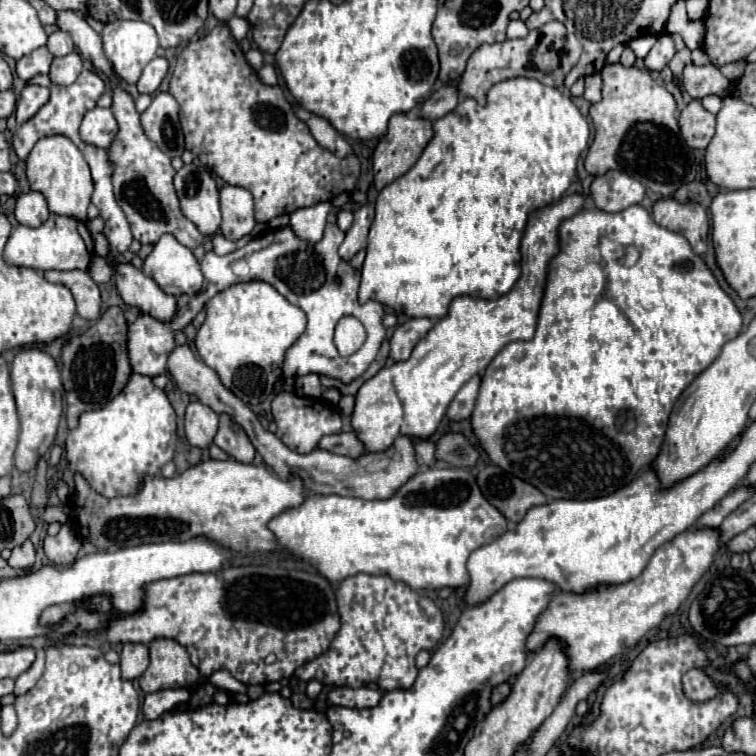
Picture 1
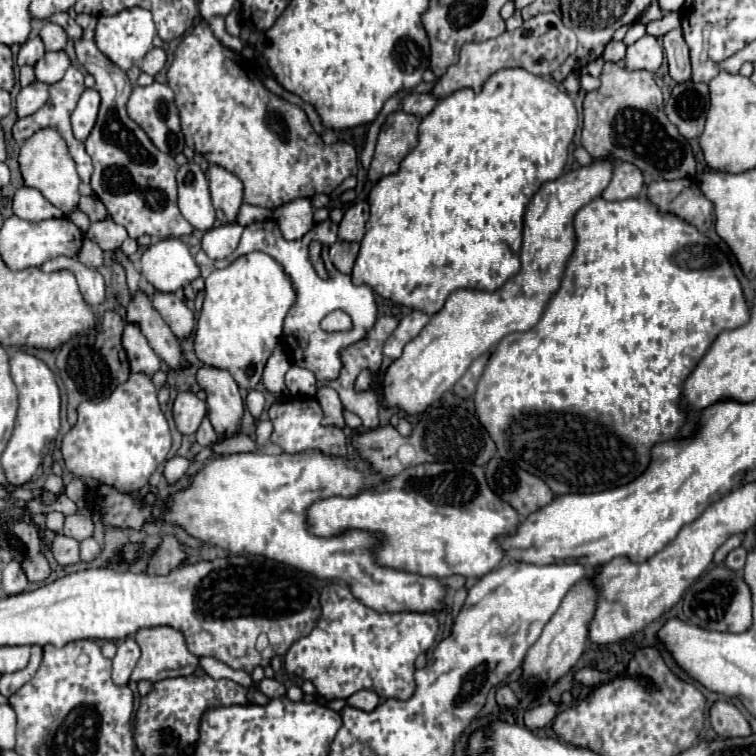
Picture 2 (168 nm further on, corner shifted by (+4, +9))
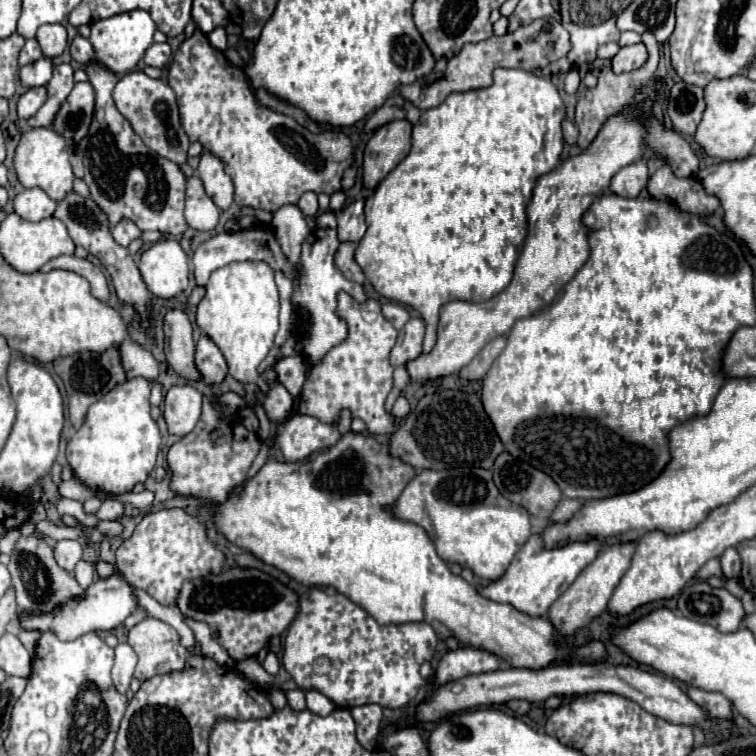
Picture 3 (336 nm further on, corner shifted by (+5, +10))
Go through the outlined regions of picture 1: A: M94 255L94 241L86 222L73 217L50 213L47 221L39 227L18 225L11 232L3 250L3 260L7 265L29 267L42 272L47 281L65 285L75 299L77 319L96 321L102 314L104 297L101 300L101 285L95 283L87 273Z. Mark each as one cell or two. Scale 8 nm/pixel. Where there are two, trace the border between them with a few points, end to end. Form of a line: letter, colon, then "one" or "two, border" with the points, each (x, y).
A: two, border (85, 270), (78, 268), (69, 270), (49, 269), (42, 272)

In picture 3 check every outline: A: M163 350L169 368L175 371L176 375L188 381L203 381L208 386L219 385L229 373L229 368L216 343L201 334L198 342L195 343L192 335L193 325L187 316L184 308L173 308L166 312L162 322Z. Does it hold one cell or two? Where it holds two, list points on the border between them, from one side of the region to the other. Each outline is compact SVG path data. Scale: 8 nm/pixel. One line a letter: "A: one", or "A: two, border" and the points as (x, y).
A: two, border (195, 343), (194, 364), (203, 380)

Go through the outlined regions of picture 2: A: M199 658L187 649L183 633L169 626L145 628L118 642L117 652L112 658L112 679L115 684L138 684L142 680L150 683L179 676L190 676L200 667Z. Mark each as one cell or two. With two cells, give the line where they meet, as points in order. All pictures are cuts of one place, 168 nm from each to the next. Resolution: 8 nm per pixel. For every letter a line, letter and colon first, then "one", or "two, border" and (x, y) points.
A: two, border (134, 637), (133, 639), (139, 648), (140, 656), (130, 673), (129, 680), (131, 682)

